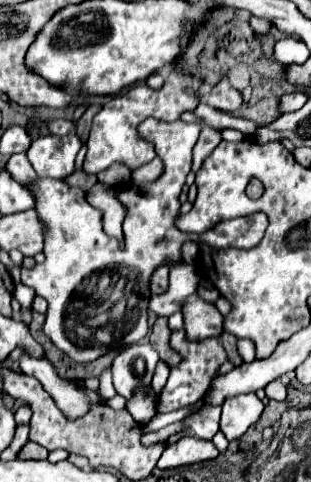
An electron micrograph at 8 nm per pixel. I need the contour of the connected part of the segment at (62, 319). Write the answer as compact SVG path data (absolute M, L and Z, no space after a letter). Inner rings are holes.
M147 119L145 123L139 125L141 137L145 137L147 141L151 141L155 145L157 157L161 157L161 161L165 163L165 173L155 183L141 185L141 187L127 185L125 189L121 189L121 201L125 201L125 207L127 207L127 217L125 217L125 225L123 225L123 235L125 235L123 243L113 241L111 237L105 237L105 233L101 233L101 213L97 213L97 209L87 205L83 189L69 187L67 183L63 183L59 179L47 179L47 177L39 177L37 181L25 185L25 189L35 199L37 217L45 225L45 233L43 233L43 237L45 237L45 247L43 247L45 261L43 261L43 265L35 265L33 269L21 269L21 283L35 289L37 295L47 299L49 309L47 309L43 331L53 341L53 345L57 349L61 349L63 353L67 353L73 361L77 361L77 363L95 361L97 357L105 355L109 349L117 349L121 345L137 343L147 335L147 331L149 331L147 303L151 297L149 277L153 275L153 271L159 265L163 265L165 259L171 259L171 263L181 261L181 243L183 241L191 239L195 243L207 243L207 245L217 247L217 249L227 249L227 247L253 249L261 243L265 229L267 229L265 213L253 213L247 217L223 221L213 231L207 231L203 235L181 233L173 225L175 217L179 215L179 207L181 207L179 195L181 195L181 189L185 185L185 177L189 173L189 167L191 167L189 165L191 163L191 149L197 143L199 131L201 131L199 125L183 123L183 121L165 123L165 121Z

